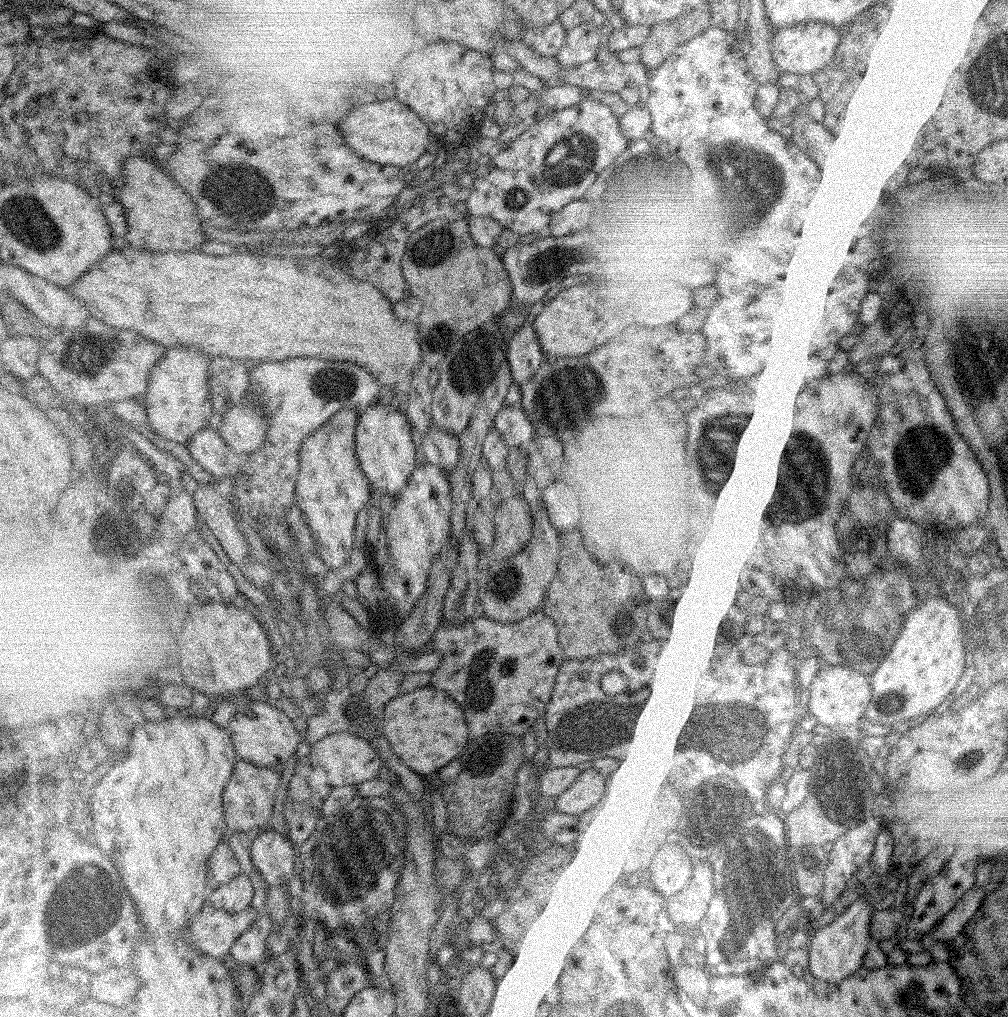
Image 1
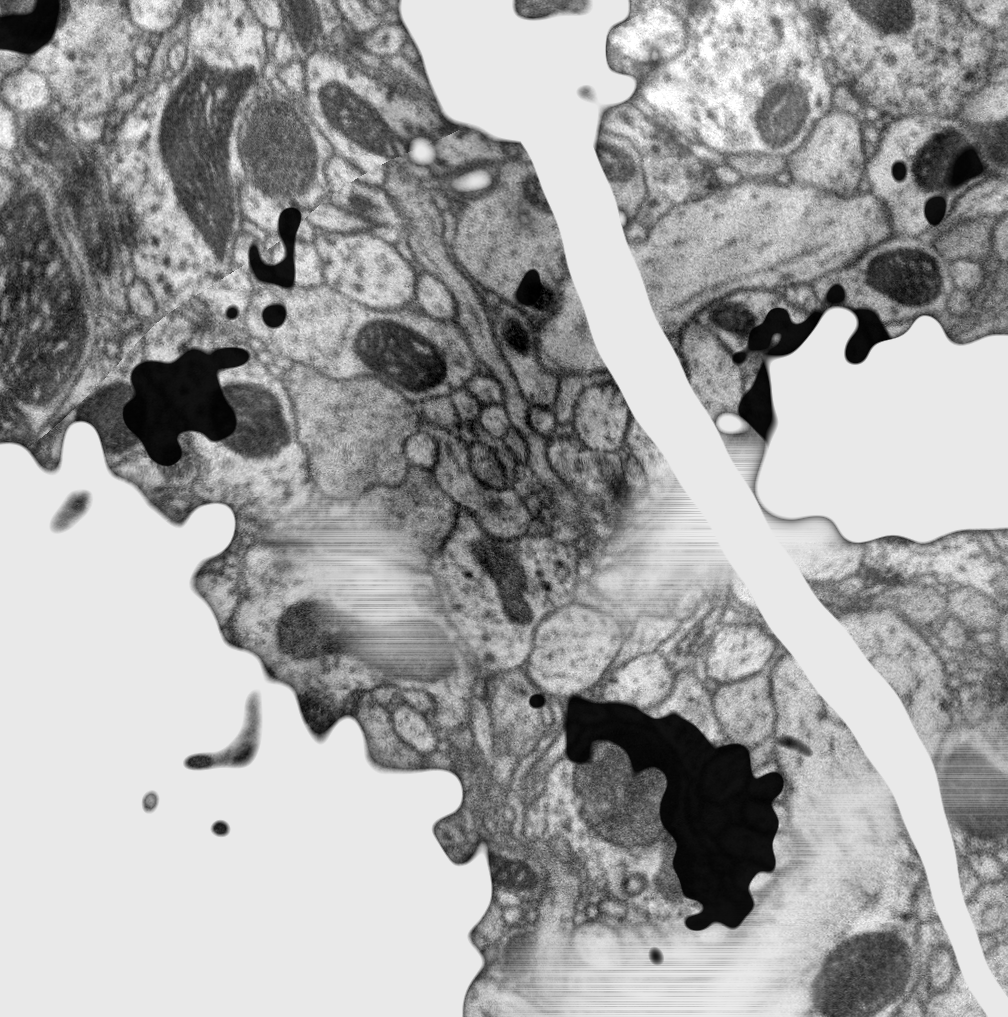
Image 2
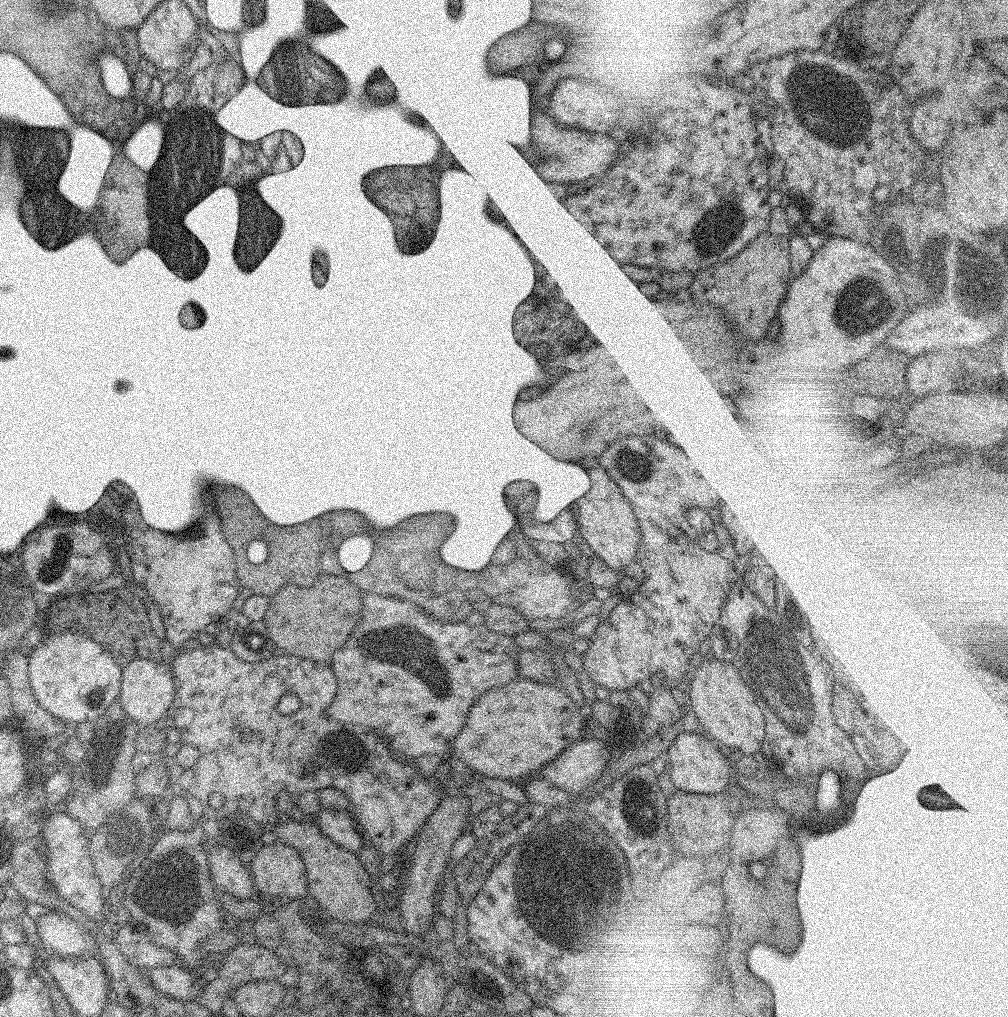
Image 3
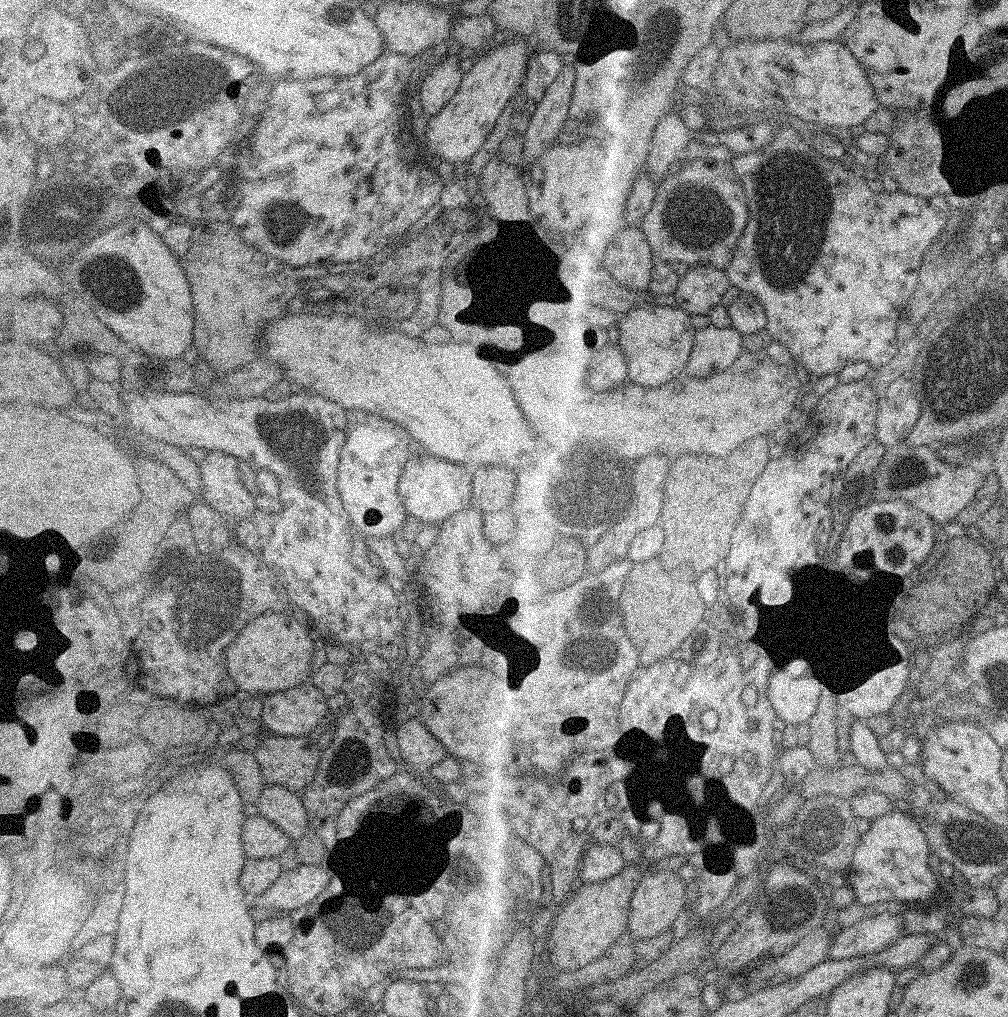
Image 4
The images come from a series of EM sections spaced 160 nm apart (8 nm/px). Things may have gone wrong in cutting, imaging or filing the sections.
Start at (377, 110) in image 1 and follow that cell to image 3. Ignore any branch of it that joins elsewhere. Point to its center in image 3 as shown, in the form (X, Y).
(566, 155)

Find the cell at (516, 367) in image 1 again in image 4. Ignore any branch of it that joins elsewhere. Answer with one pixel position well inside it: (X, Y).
(608, 366)

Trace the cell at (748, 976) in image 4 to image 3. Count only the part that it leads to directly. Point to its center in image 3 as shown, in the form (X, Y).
(132, 943)

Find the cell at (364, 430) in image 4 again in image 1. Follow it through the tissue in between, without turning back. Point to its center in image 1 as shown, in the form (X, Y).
(331, 484)

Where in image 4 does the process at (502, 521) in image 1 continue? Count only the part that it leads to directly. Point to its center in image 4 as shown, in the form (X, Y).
(567, 563)

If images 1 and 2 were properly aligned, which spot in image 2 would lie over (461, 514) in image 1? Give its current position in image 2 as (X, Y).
(539, 458)

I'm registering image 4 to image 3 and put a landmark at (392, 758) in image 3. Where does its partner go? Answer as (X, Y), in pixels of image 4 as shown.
(557, 782)

